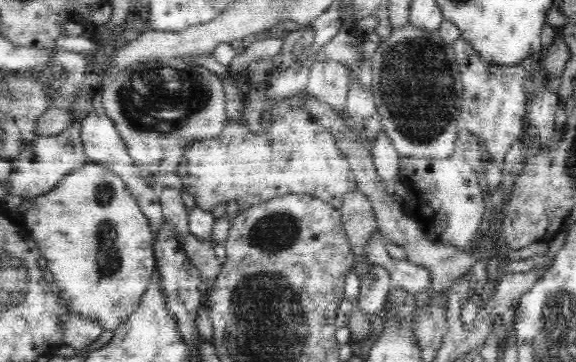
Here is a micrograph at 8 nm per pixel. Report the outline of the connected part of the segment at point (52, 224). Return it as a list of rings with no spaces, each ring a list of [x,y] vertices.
[[[95,161],[87,162],[83,167],[75,169],[69,175],[66,175],[54,190],[46,195],[40,195],[32,199],[32,205],[24,212],[24,226],[35,239],[36,244],[40,247],[41,255],[47,261],[47,273],[51,282],[59,287],[59,297],[64,305],[72,312],[82,315],[85,319],[90,318],[97,321],[103,329],[115,330],[122,325],[123,320],[137,311],[140,301],[148,285],[150,285],[150,277],[152,277],[155,269],[155,255],[153,250],[153,232],[150,230],[148,218],[142,214],[134,195],[129,191],[129,187],[124,184],[122,177],[111,171],[104,163]]]

